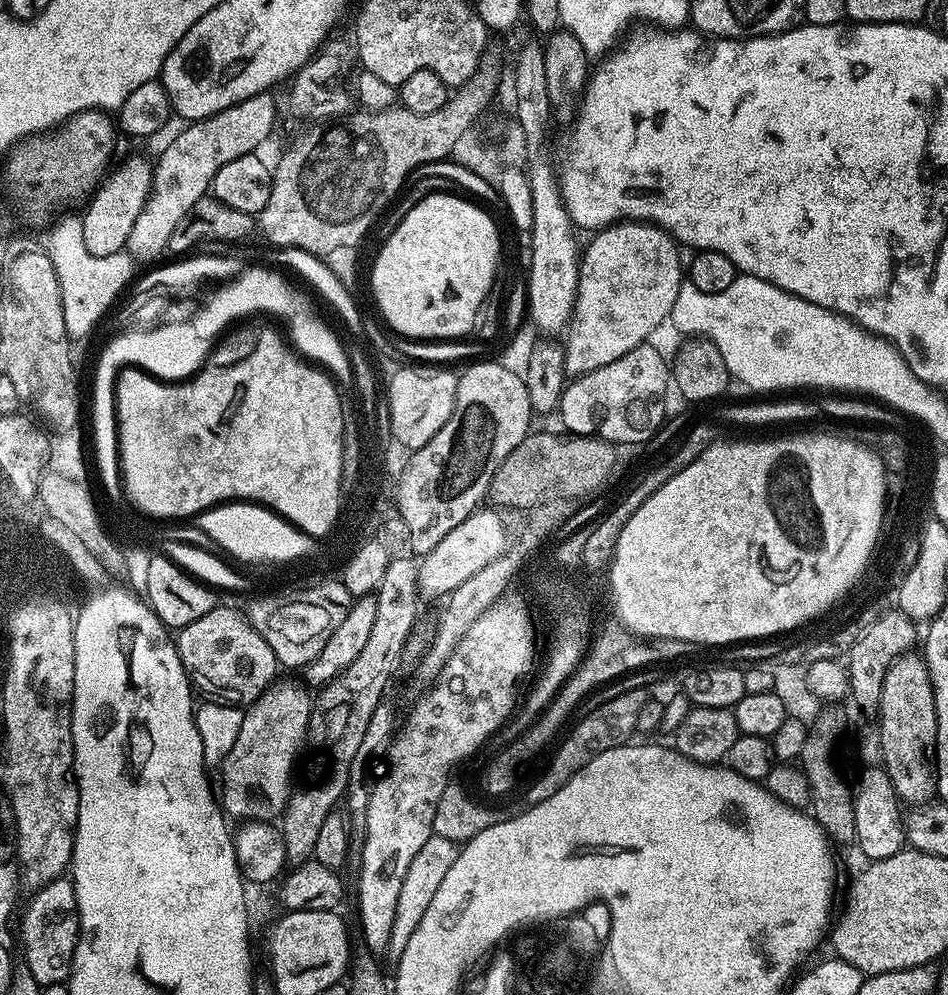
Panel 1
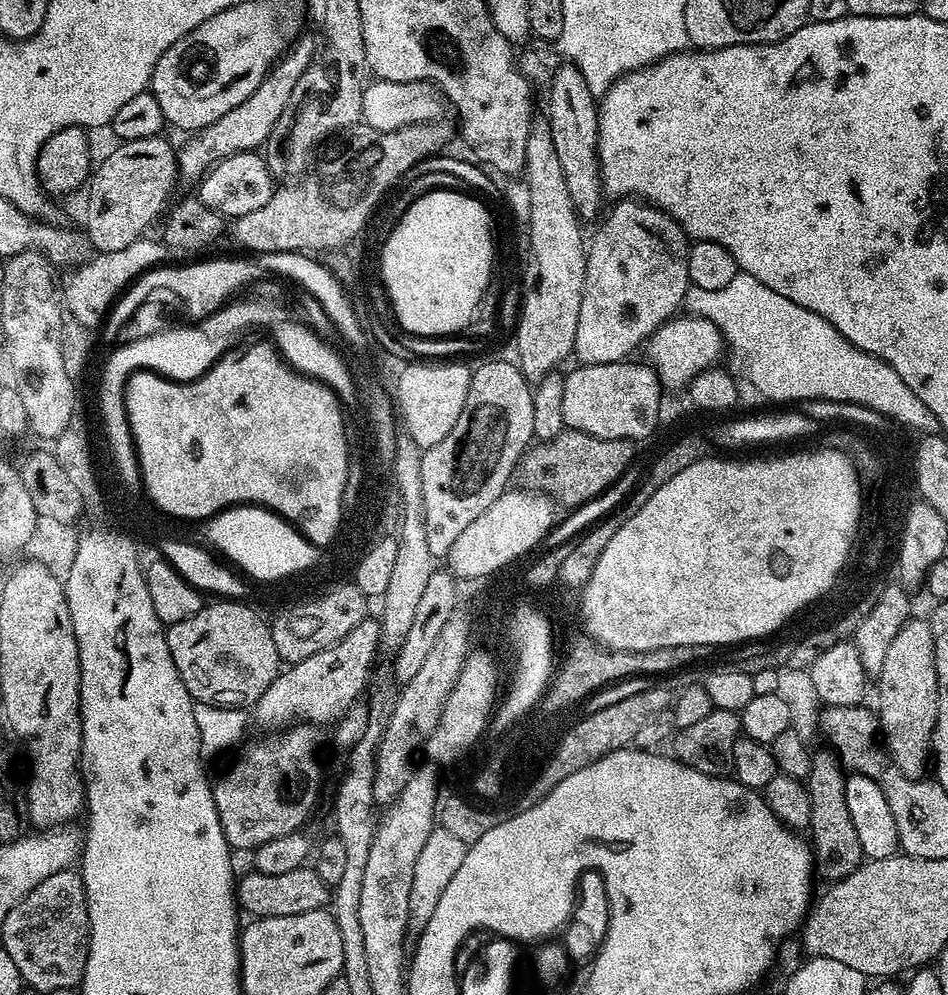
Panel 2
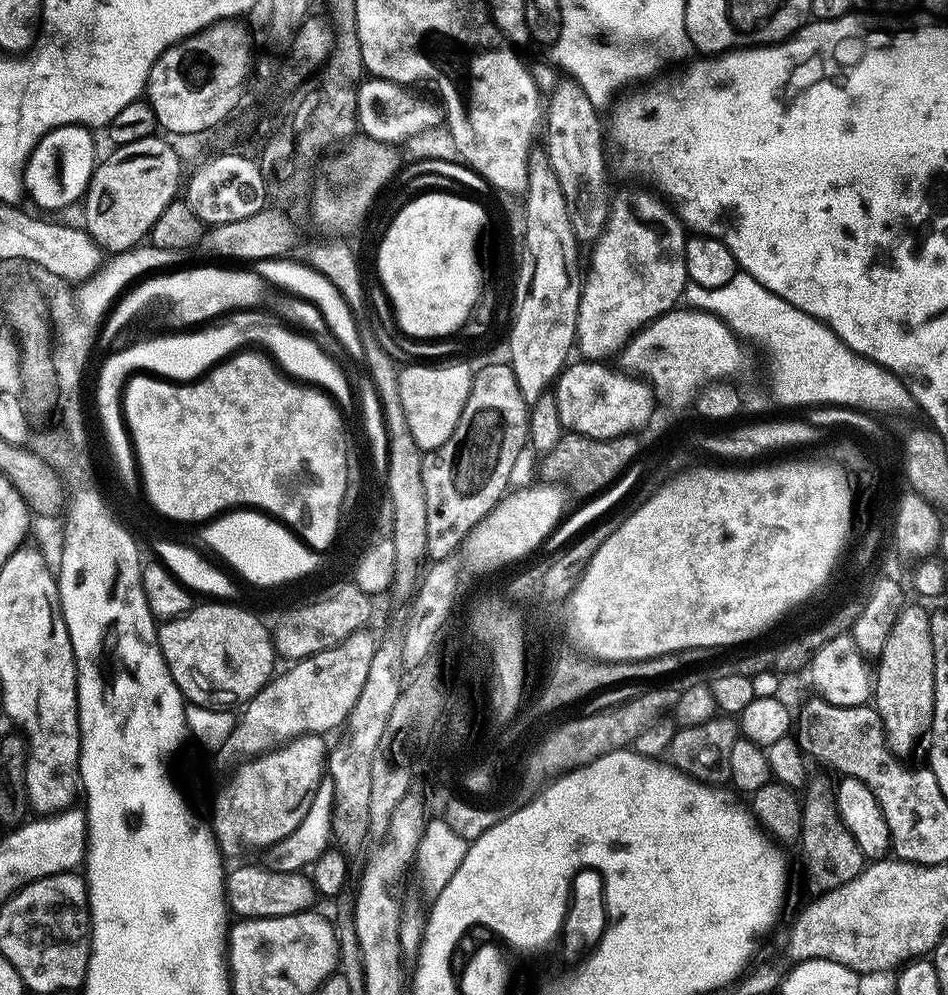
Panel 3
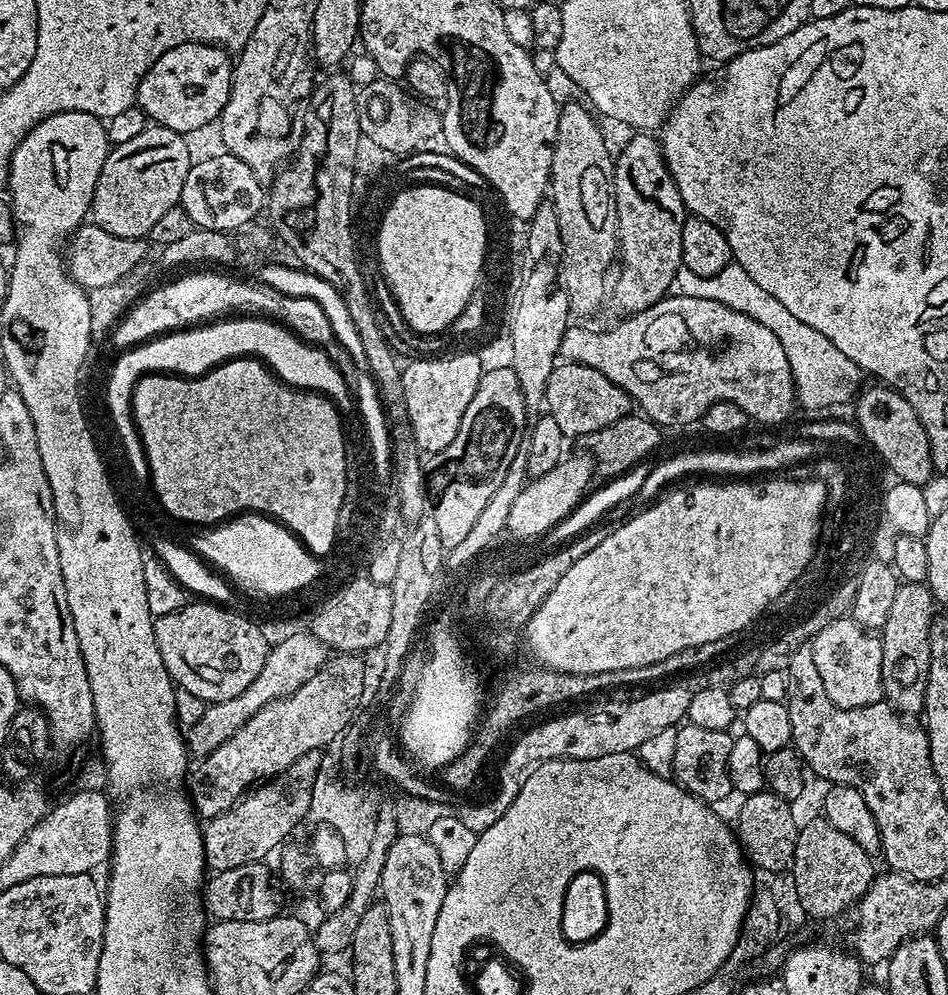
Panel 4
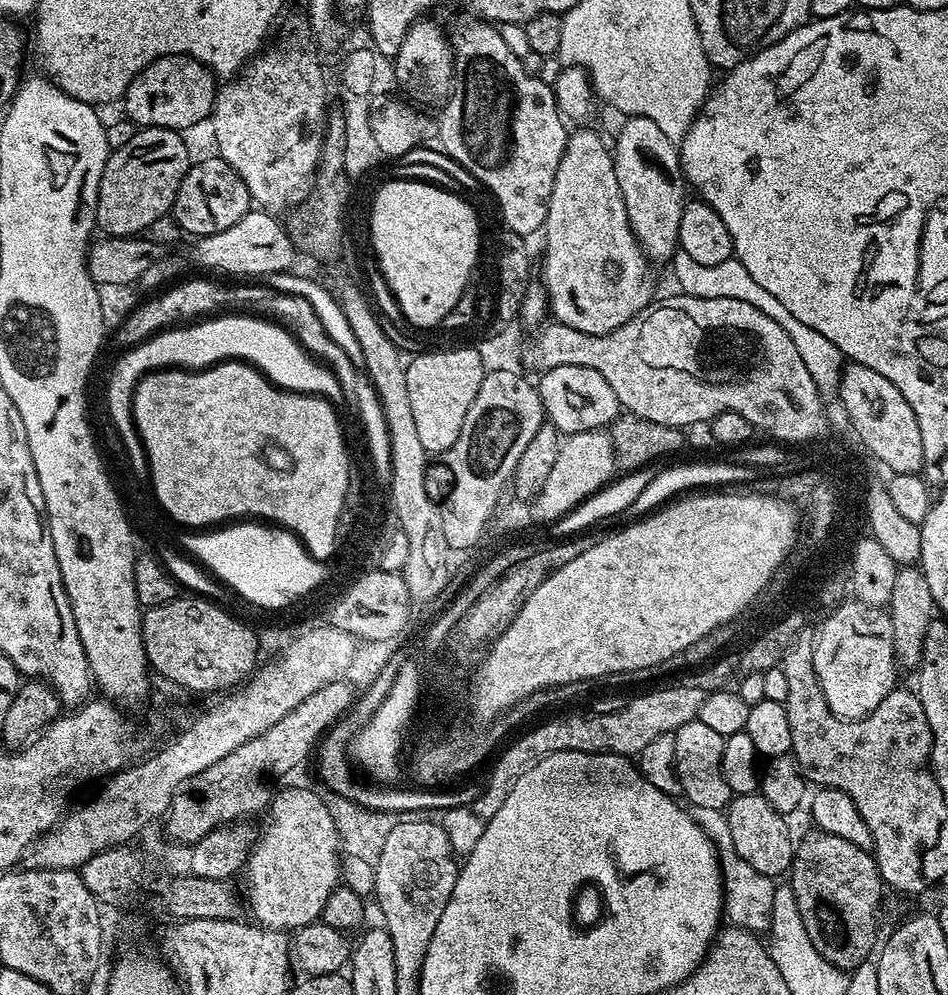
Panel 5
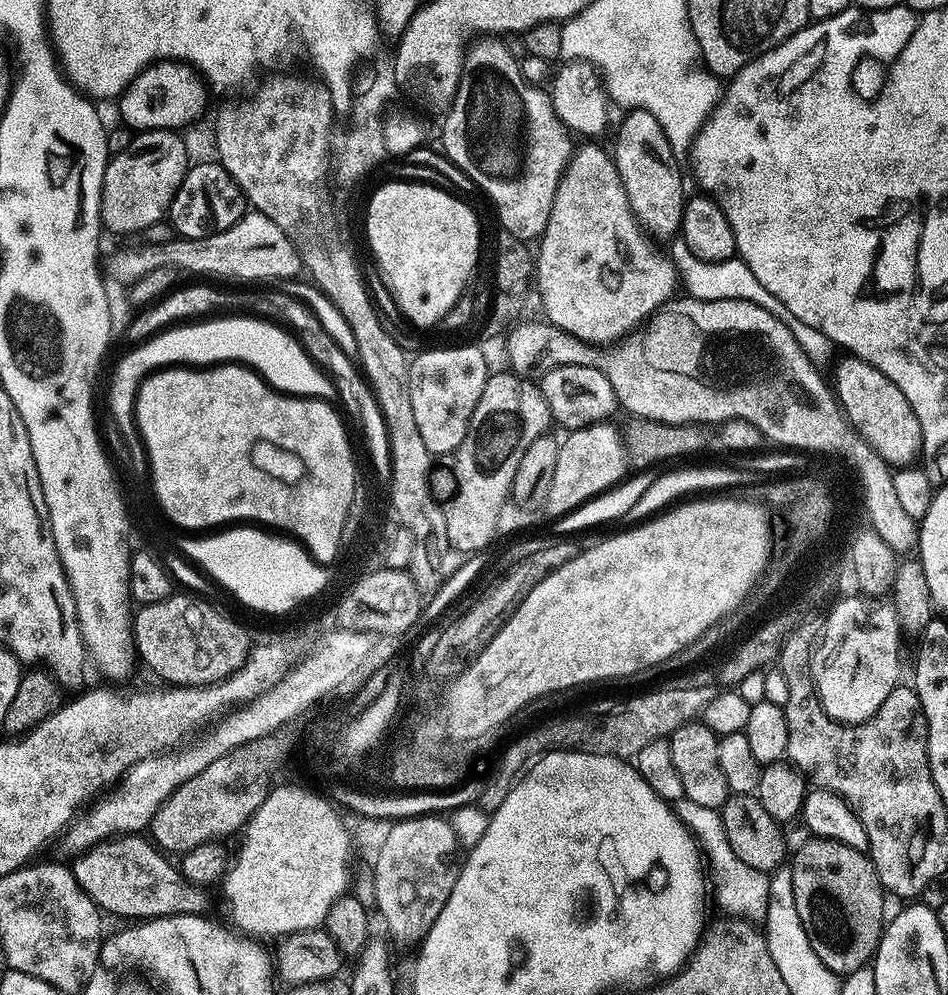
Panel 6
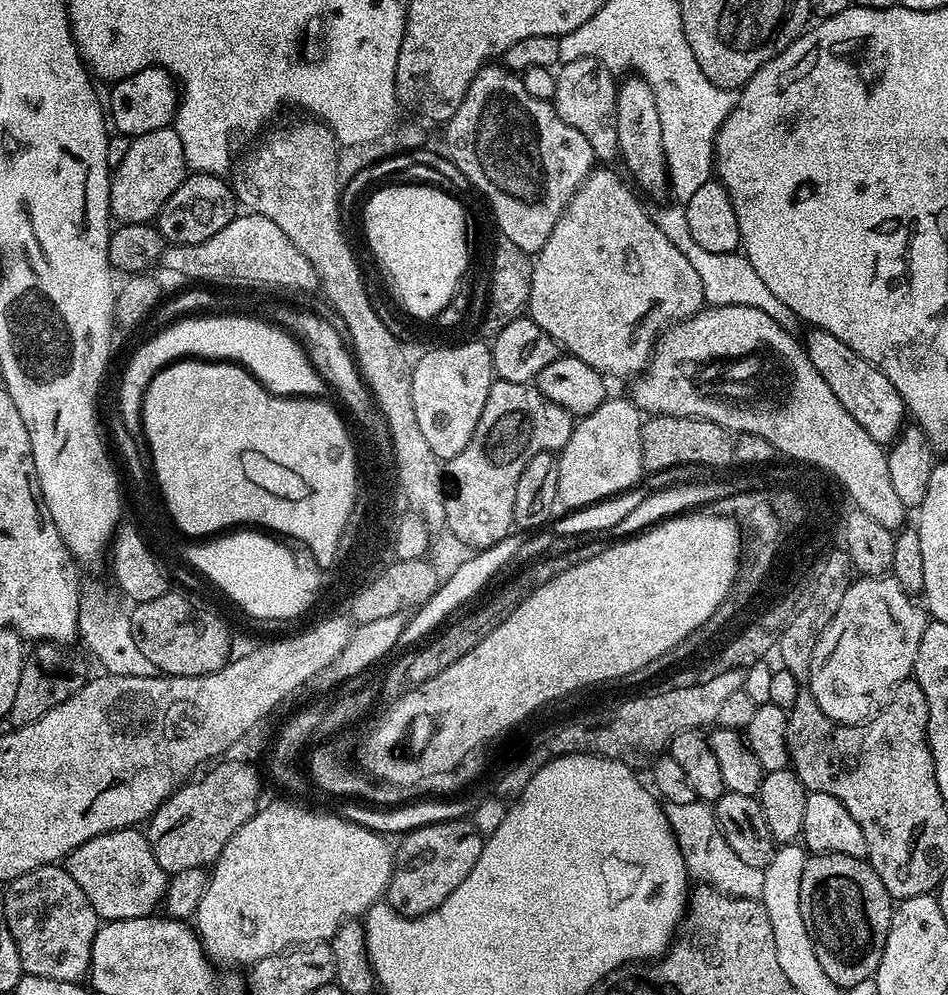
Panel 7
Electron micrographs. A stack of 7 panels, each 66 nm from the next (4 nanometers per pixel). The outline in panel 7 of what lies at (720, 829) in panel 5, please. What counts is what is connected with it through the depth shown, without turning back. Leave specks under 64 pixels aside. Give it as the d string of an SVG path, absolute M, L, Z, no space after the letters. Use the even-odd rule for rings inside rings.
M703 801L685 805L668 803L663 805L663 809L675 836L676 845L679 846L683 856L684 867L693 879L706 883L727 896L752 900L760 898L765 878L763 869L748 866L731 850L725 836L721 834L720 827L717 826L713 809L707 803Z

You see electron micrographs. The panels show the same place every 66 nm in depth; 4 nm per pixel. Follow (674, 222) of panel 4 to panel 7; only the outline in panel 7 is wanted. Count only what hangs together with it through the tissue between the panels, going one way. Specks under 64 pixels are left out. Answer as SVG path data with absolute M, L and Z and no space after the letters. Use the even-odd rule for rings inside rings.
M632 74L624 85L619 85L616 93L616 114L619 155L628 167L629 174L636 179L635 187L641 193L660 192L663 188L665 191L670 184L670 173L664 153L662 118L658 118L658 102L654 98L654 90L644 81L643 76Z

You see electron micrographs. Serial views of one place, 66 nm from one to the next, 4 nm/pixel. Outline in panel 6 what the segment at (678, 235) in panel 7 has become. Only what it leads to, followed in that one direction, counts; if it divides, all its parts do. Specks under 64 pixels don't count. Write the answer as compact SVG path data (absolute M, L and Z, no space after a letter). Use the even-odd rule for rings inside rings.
M683 238L673 239L672 242L670 256L676 265L679 277L682 279L683 287L684 284L688 287L687 295L691 299L745 300L746 302L754 302L766 309L770 314L774 314L774 318L778 318L787 326L790 334L794 334L798 346L802 346L802 350L809 356L813 364L817 366L823 365L822 362L827 358L828 351L833 351L834 345L832 341L827 340L818 330L814 330L814 326L806 326L806 322L802 322L799 318L794 318L794 314L790 314L790 310L786 310L786 306L782 306L782 302L778 302L778 298L774 298L774 294L770 294L770 290L766 290L766 286L762 286L762 282L758 282L758 278L754 278L754 274L748 264L739 258L719 260L718 262L699 260L690 250L690 246L686 246Z

